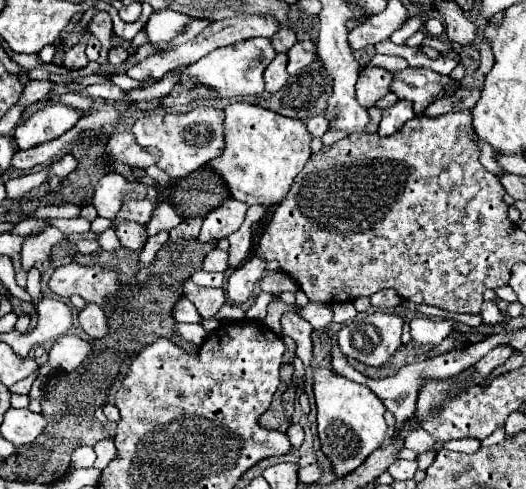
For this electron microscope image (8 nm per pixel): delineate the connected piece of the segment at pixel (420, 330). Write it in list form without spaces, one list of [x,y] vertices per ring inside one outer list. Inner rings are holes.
[[[415,318],[411,324],[411,336],[417,342],[431,342],[441,344],[455,326],[455,320],[437,320],[437,318]]]

